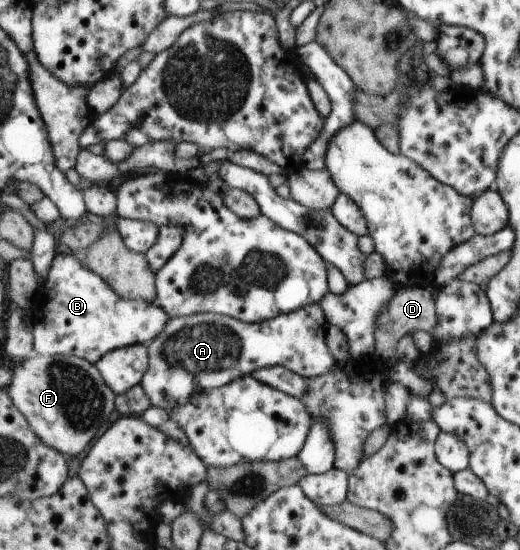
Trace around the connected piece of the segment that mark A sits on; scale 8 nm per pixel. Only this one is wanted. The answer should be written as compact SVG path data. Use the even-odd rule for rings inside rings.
M319 303L263 323L247 323L220 313L173 317L168 323L168 328L155 341L147 344L151 351L150 370L144 377L142 386L151 400L152 407L171 412L179 406L186 406L199 394L214 388L224 388L266 367L285 366L309 380L320 378L340 366L330 354L327 344L329 326L323 306Z

